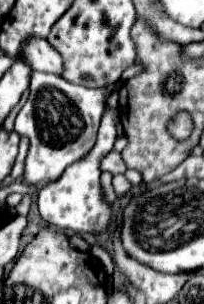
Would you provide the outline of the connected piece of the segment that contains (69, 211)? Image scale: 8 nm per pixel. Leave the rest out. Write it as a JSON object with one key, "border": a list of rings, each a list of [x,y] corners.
{"border":[[[106,109],[104,117],[102,117],[102,125],[98,131],[98,141],[94,145],[94,149],[88,153],[88,157],[68,165],[68,169],[62,173],[62,177],[54,183],[50,183],[48,187],[44,187],[38,195],[38,209],[40,215],[46,223],[62,229],[62,231],[70,231],[70,233],[98,233],[102,229],[108,227],[110,219],[112,219],[112,209],[110,205],[102,199],[102,191],[100,191],[100,159],[114,147],[116,141],[116,123],[118,119],[118,111],[114,109]]]}

